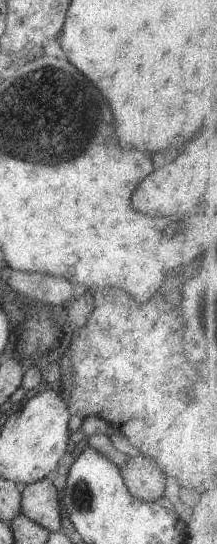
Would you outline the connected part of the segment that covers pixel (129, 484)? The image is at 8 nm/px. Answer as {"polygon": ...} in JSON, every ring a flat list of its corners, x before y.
{"polygon":[[140,455,127,457,120,466,123,484,134,499,153,502,162,495,164,485,170,483,164,471,153,459]]}

